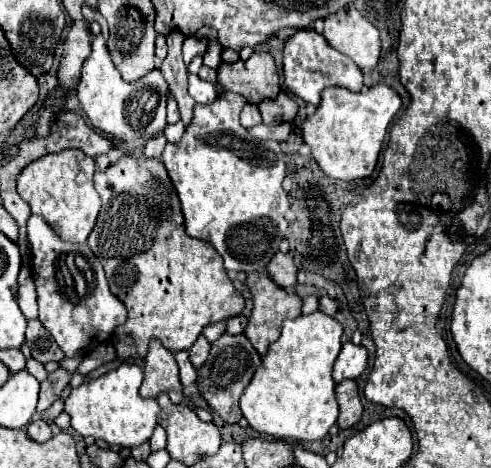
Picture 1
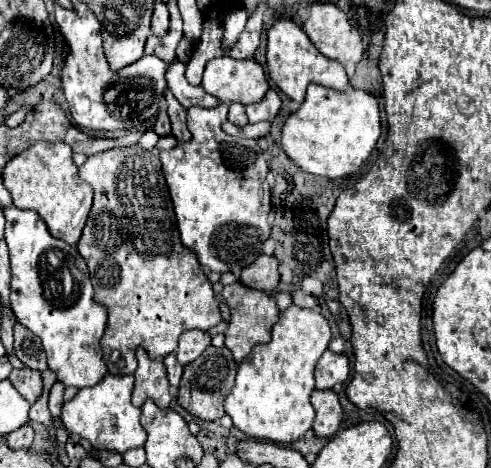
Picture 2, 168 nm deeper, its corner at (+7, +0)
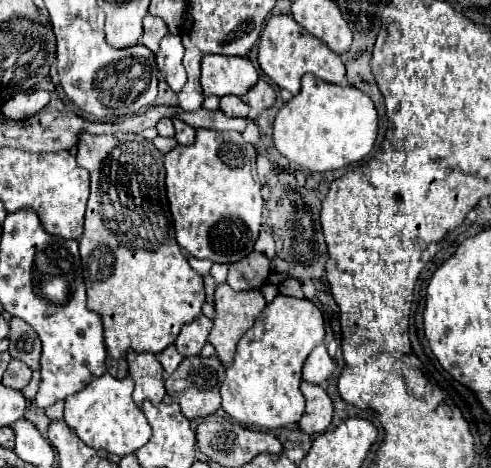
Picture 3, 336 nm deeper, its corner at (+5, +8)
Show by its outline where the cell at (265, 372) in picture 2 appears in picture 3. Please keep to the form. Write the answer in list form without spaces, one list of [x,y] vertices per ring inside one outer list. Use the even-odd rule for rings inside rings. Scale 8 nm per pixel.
[[[278,294],[262,310],[262,314],[256,318],[254,326],[240,338],[238,348],[236,348],[236,356],[234,356],[232,364],[226,368],[226,378],[220,386],[222,408],[226,410],[226,414],[244,426],[252,424],[252,426],[266,428],[266,430],[296,424],[300,420],[302,408],[304,408],[302,392],[298,388],[302,382],[302,364],[304,364],[306,356],[312,352],[312,348],[322,344],[324,334],[326,334],[324,316],[316,308],[316,304],[312,304],[306,298],[292,298],[292,296]]]

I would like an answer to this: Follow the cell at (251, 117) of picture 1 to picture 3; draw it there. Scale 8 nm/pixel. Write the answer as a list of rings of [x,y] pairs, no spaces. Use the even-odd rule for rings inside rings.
[[[222,96],[218,110],[224,112],[226,116],[234,116],[234,118],[248,118],[248,114],[250,114],[250,108],[236,96]]]

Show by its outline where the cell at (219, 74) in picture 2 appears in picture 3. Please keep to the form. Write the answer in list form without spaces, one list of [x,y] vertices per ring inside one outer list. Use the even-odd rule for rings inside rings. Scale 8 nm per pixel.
[[[208,54],[200,62],[200,86],[204,96],[244,96],[258,72],[248,58]]]

